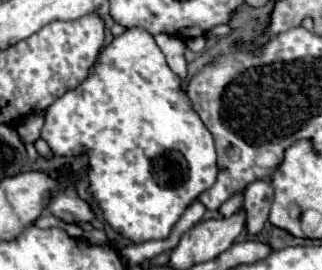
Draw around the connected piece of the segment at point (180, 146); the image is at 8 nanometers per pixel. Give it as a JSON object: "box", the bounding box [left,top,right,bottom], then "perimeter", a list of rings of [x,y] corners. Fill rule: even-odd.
{"box":[40,28,218,244],"perimeter":[[[128,28],[102,50],[88,78],[48,108],[40,136],[58,156],[78,154],[82,148],[88,152],[90,194],[100,204],[106,222],[136,244],[166,238],[184,210],[200,192],[214,184],[218,174],[212,134],[192,110],[180,86],[180,78],[170,70],[152,34],[144,28]]]}

